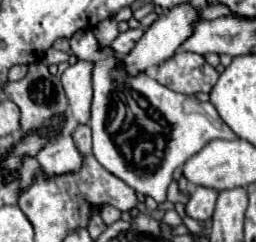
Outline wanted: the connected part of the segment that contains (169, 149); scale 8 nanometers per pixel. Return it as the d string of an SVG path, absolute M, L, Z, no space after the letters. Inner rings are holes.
M78 31L70 37L70 47L80 61L92 61L92 83L94 83L94 99L92 99L92 141L94 141L94 157L98 163L108 169L112 175L120 177L128 183L136 193L150 195L158 203L166 201L168 185L172 183L172 173L176 167L184 165L192 155L196 155L206 143L214 139L236 139L230 135L230 127L220 119L218 111L212 103L202 103L194 95L176 93L156 79L148 77L144 71L138 75L128 75L124 63L116 57L112 47L102 47L92 31ZM138 107L150 107L150 111L138 111ZM156 113L152 121L152 131L146 129L150 125L150 115ZM144 127L154 139L164 139L162 149L156 149L154 143L136 143L136 131Z

